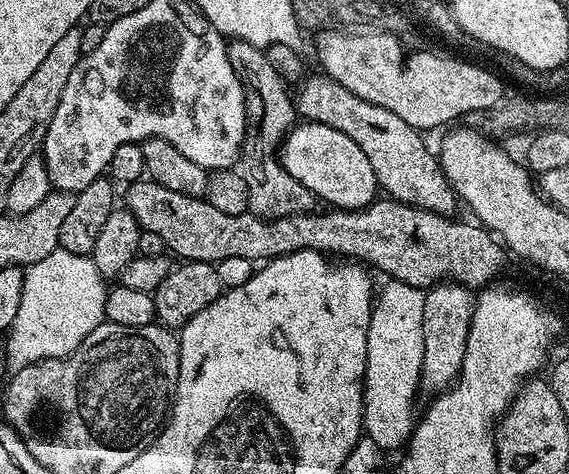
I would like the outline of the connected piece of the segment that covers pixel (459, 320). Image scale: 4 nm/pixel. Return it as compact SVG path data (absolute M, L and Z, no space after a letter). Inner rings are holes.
M444 282L425 292L425 358L421 370L420 385L424 389L446 390L454 384L465 362L465 342L469 338L471 311L475 308L472 289L463 284Z

